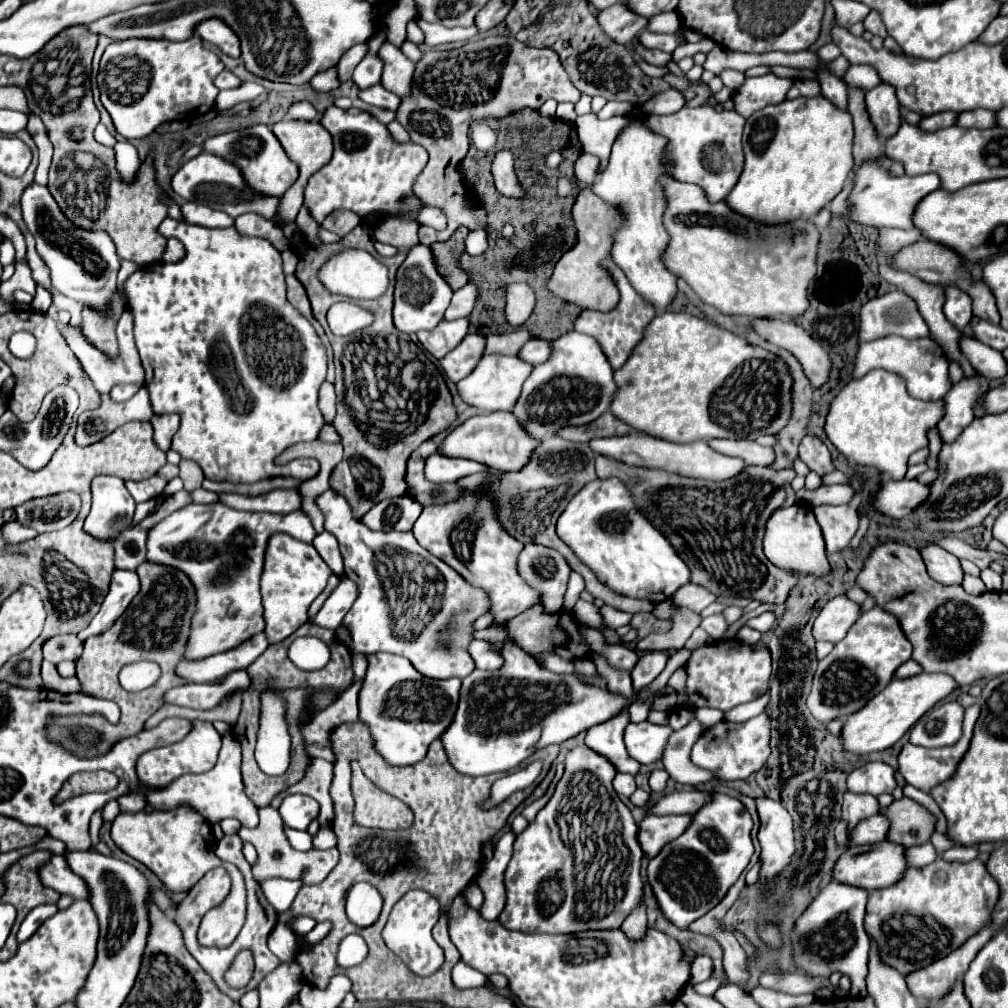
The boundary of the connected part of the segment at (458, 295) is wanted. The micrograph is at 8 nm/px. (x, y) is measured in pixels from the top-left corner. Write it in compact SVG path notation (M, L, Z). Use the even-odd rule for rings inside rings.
M469 282L465 288L457 290L453 294L451 306L445 312L445 320L457 320L457 318L469 316L477 304L477 296L479 296L479 288L473 282Z

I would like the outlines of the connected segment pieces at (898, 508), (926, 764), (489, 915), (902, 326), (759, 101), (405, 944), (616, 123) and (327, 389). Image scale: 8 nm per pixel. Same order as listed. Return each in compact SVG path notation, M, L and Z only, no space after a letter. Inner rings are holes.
M889 480L883 482L875 506L879 512L891 518L905 518L917 508L917 504L923 504L929 496L929 486L921 484L917 480Z
M973 704L969 708L965 708L965 722L963 722L963 736L961 740L955 744L955 746L947 746L947 748L935 748L935 750L929 750L929 748L921 748L921 746L913 746L913 744L905 744L901 754L899 754L899 768L897 772L905 778L905 782L909 782L911 786L915 786L917 790L923 790L923 792L931 792L931 788L935 788L937 784L949 780L955 770L957 770L957 764L961 762L963 754L967 752L969 748L969 742L971 742L971 736L973 736L973 726L979 718L979 704Z
M509 830L505 832L499 842L495 844L493 858L483 866L481 874L477 876L475 884L483 890L483 904L479 908L481 918L485 920L497 920L503 906L505 906L505 886L503 886L503 872L509 864L511 852L513 852L513 842L515 834Z
M899 290L877 296L861 308L861 342L889 334L899 334L903 338L929 336L929 328L917 310L917 304Z
M773 73L767 76L748 77L745 84L733 94L735 110L743 118L749 118L755 110L783 102L791 84L793 78L781 78Z
M411 890L393 906L389 920L383 928L385 944L419 976L434 974L444 962L443 950L432 937L432 929L439 914L439 902L431 894L423 890Z
M595 114L578 116L575 127L580 142L583 142L583 152L595 154L601 158L601 170L605 168L611 152L611 142L615 142L617 134L627 126L625 116L613 116L607 120L595 118Z
M325 381L318 393L318 406L321 412L323 412L323 418L327 420L327 422L331 422L334 420L336 415L336 393L333 384Z

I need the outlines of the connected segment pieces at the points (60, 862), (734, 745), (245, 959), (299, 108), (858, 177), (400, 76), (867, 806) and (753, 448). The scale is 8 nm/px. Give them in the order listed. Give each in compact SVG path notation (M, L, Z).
M51 856L41 868L39 868L41 884L47 888L57 890L59 894L69 894L75 900L87 900L89 892L85 882L69 872L69 866L65 864L65 856Z
M759 714L743 724L719 724L715 738L711 740L711 730L707 730L691 750L691 762L699 768L711 770L719 780L745 780L757 772L769 758L769 716Z
M243 950L233 966L227 970L227 982L233 986L233 988L243 988L247 986L247 982L251 980L251 974L253 974L253 956L249 950Z
M297 102L289 108L287 118L297 118L297 120L319 120L319 112L309 104L309 102Z
M865 162L855 172L855 188L853 188L853 208L849 216L867 226L889 226L889 228L913 228L913 214L917 204L931 192L939 188L937 174L921 174L915 178L901 176L893 178L885 168L879 168L875 162Z
M389 40L379 48L379 58L383 60L383 80L381 84L397 96L409 96L415 64Z
M845 794L843 798L843 812L841 812L841 820L847 822L847 838L851 836L855 824L859 824L861 820L873 816L879 812L877 806L877 798L873 796L861 796L861 794Z
M715 438L707 440L711 448L725 456L735 456L745 460L745 464L757 464L757 466L771 466L775 460L773 448L765 448L757 442L747 442L747 440L725 440L725 438Z

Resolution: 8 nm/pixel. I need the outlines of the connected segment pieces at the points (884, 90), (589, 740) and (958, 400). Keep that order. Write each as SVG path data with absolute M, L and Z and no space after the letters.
M881 82L879 86L875 86L873 90L867 92L865 96L867 102L867 112L879 132L881 138L889 138L899 130L901 124L901 114L897 112L897 96L895 96L895 88Z
M621 712L615 718L589 728L585 736L585 746L605 756L617 768L617 772L637 774L641 764L629 758L623 744L623 730L627 724L629 724L629 712Z
M983 376L963 378L945 396L945 416L937 424L943 444L951 444L973 422L973 404L987 392L987 380Z

